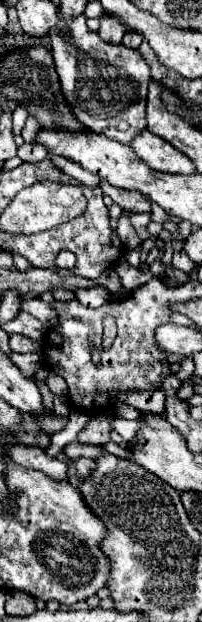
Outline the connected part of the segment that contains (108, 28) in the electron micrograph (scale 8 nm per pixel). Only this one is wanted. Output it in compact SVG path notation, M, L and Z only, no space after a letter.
M100 18L100 28L98 28L98 34L102 40L106 42L122 42L124 34L126 34L126 28L116 20L116 18Z

